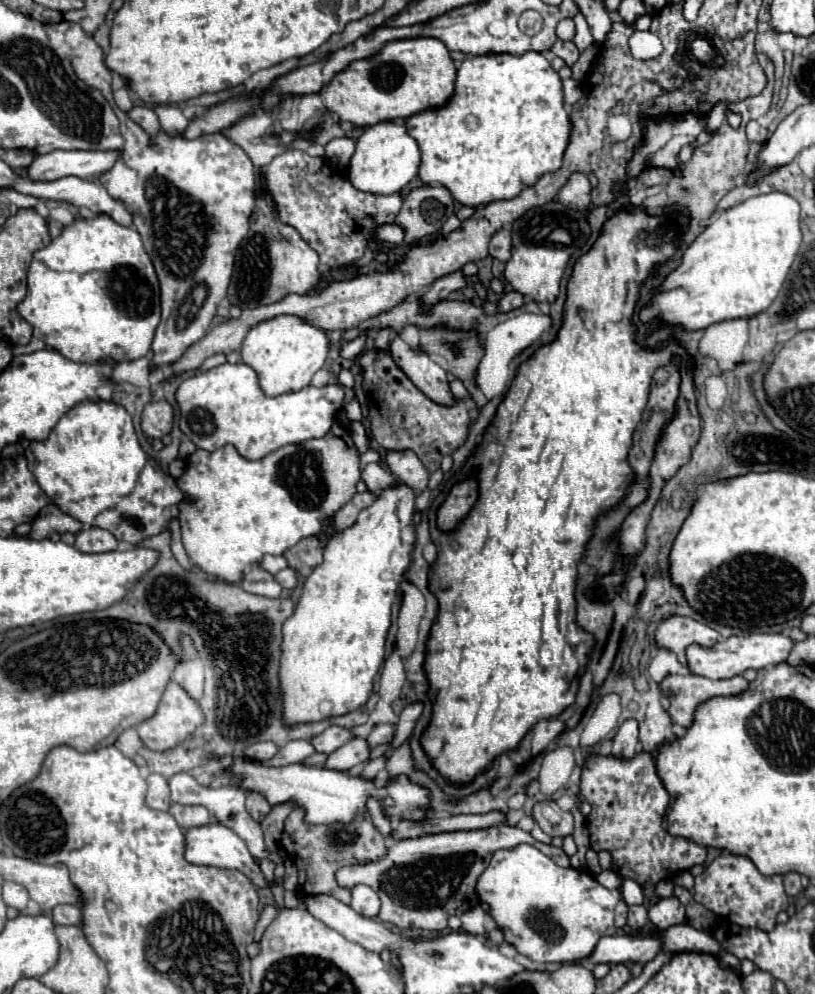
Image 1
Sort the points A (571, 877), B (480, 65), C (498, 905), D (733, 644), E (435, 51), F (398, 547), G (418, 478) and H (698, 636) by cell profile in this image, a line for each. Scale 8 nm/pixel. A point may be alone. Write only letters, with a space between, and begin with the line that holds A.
A C
B
D
E
F
G
H

